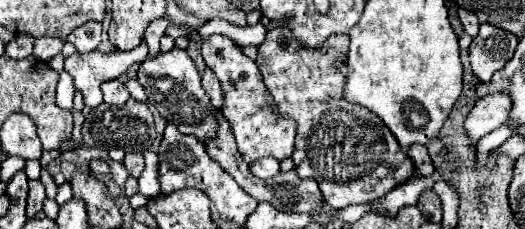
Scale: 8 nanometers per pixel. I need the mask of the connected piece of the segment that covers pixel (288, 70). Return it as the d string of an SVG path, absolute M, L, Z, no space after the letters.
M280 26L266 34L266 40L258 46L258 60L256 60L264 84L278 106L278 114L284 116L286 120L294 120L298 126L294 154L292 154L292 160L296 164L294 166L296 174L300 178L316 180L324 202L328 202L332 208L346 208L350 204L366 204L378 200L386 192L408 180L414 172L412 160L402 152L398 140L388 130L388 126L380 122L374 112L344 100L342 88L348 72L346 54L348 54L348 36L332 36L332 40L324 44L324 48L308 50L300 48L296 40L292 40L292 34L284 26Z

